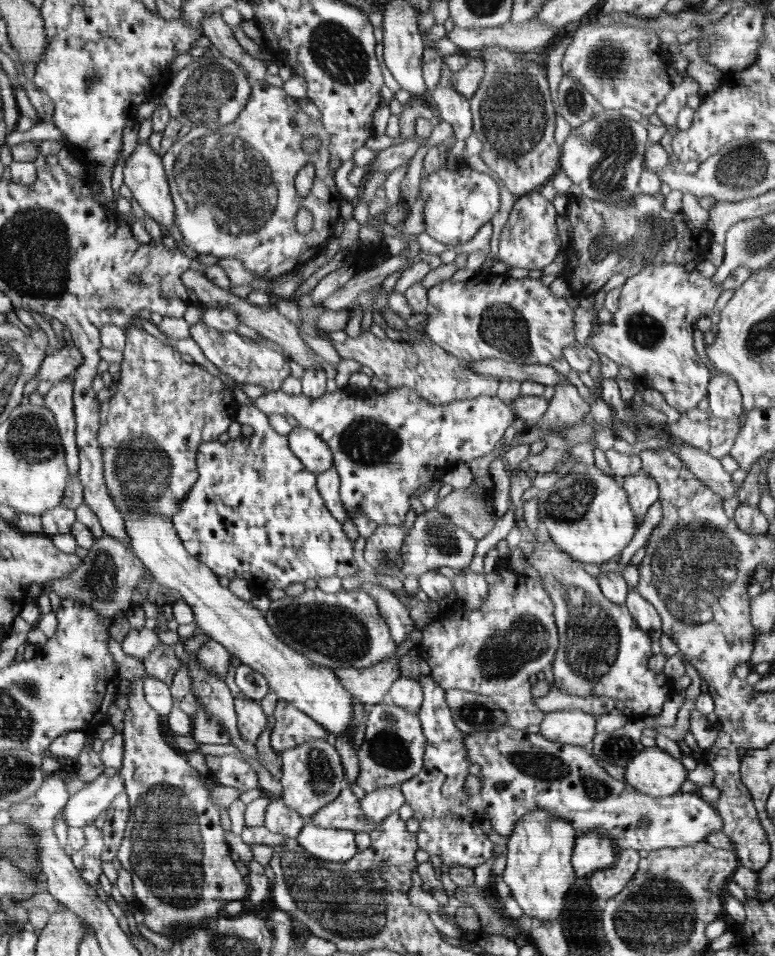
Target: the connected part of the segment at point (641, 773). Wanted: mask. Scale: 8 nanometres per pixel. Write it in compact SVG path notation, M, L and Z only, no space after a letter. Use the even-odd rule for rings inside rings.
M657 746L644 748L625 768L626 783L651 797L668 797L680 792L687 768Z

